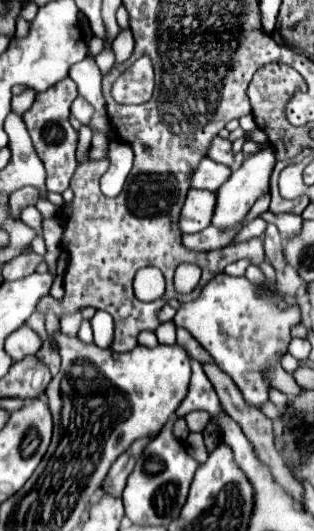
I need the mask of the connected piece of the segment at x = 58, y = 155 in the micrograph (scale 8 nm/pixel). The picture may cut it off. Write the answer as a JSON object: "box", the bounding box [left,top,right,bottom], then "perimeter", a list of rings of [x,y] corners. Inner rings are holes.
{"box":[23,78,77,192],"perimeter":[[[65,78],[51,86],[49,90],[37,94],[37,100],[33,108],[29,108],[23,114],[23,122],[29,130],[29,136],[33,140],[35,152],[41,158],[45,170],[47,170],[47,190],[49,192],[63,192],[69,188],[69,180],[77,168],[75,150],[77,150],[77,132],[69,124],[69,108],[75,100],[75,82],[71,78]]]}

